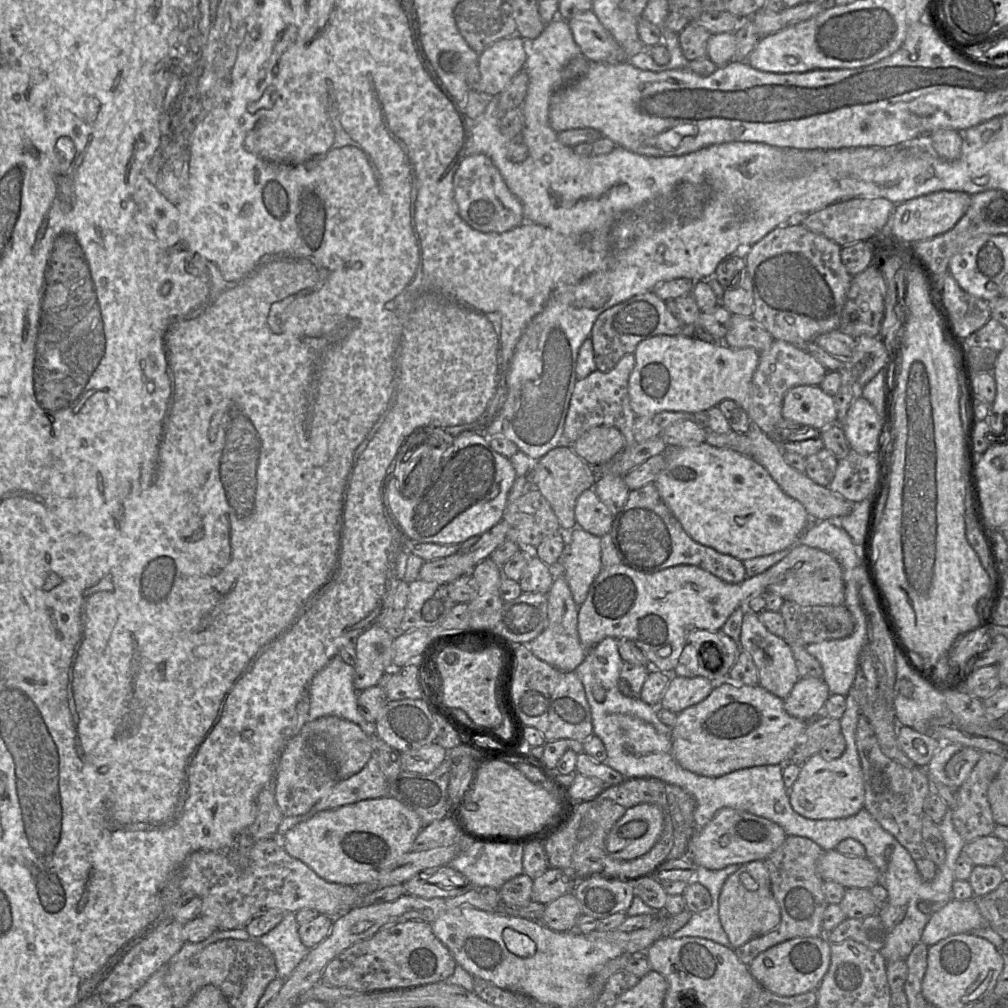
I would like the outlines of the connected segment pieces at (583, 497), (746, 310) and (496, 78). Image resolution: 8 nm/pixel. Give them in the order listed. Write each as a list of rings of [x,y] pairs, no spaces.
[[[593,488],[580,494],[575,507],[577,526],[601,538],[610,533],[613,519],[614,516]]]
[[[746,270],[741,272],[737,283],[725,288],[721,305],[731,314],[750,317],[754,311],[753,286],[749,273]]]
[[[518,35],[500,39],[478,56],[478,92],[498,96],[525,65],[524,40]]]

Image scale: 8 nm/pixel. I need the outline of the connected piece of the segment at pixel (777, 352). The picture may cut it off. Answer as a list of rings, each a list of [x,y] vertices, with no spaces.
[[[775,340],[769,350],[760,354],[759,363],[752,378],[750,403],[746,412],[752,425],[759,427],[776,443],[789,442],[789,440],[783,440],[780,435],[780,422],[785,420],[782,415],[785,394],[790,389],[801,385],[819,386],[827,372],[827,369],[810,354],[791,343]]]

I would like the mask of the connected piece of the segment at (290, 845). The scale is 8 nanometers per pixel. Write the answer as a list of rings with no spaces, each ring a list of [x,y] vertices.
[[[385,796],[318,812],[279,838],[290,856],[301,860],[322,879],[331,883],[356,886],[372,883],[400,857],[411,852],[422,828],[423,823],[413,809],[393,797]]]

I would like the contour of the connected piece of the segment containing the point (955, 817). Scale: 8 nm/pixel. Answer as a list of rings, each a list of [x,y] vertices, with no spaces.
[[[982,752],[981,758],[969,777],[958,788],[958,804],[952,813],[952,822],[956,831],[966,841],[971,842],[979,837],[992,835],[996,827],[988,801],[988,787],[998,774],[1005,759],[1000,755]]]

